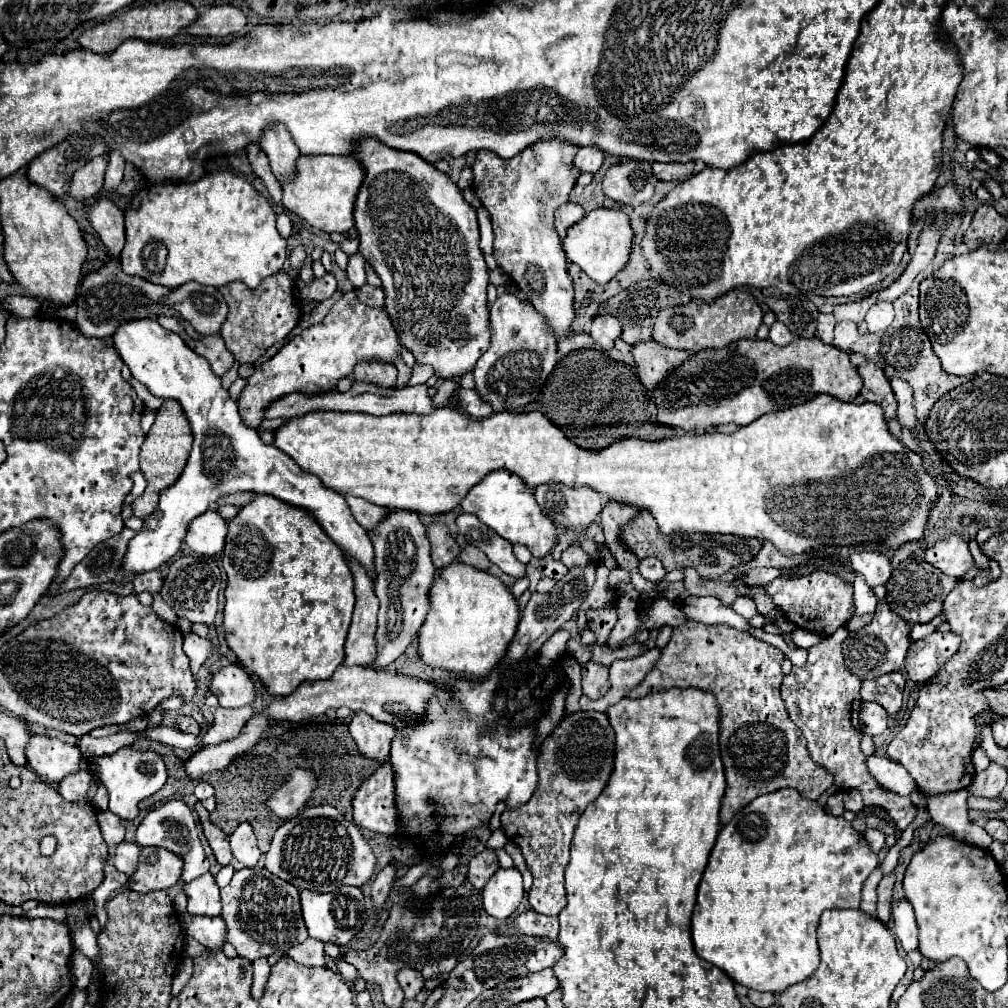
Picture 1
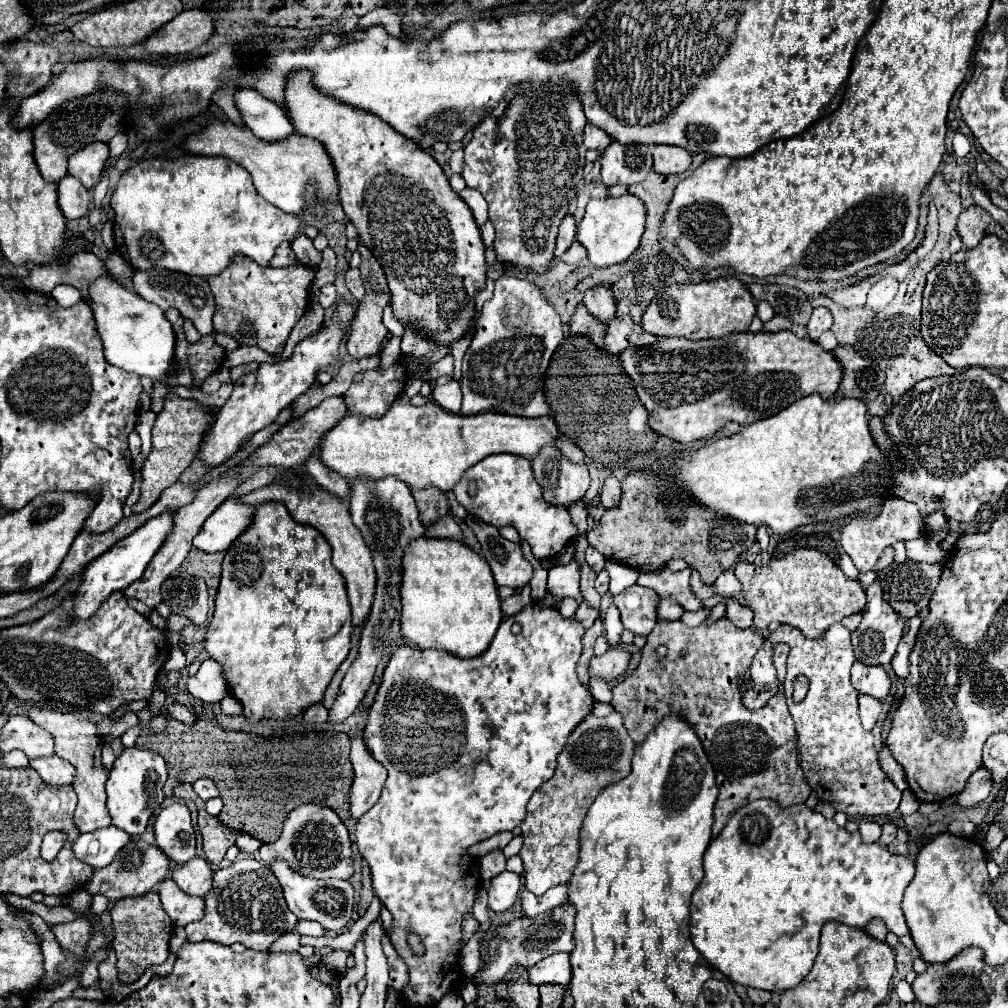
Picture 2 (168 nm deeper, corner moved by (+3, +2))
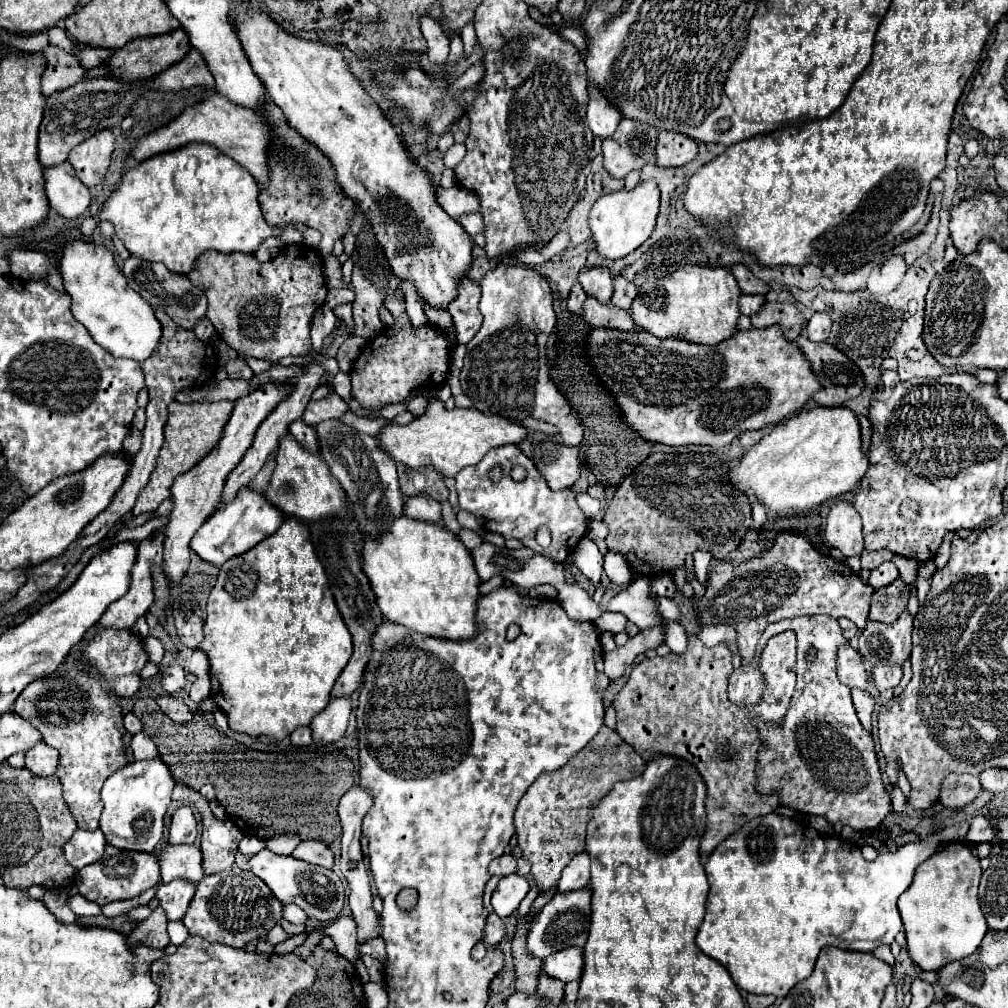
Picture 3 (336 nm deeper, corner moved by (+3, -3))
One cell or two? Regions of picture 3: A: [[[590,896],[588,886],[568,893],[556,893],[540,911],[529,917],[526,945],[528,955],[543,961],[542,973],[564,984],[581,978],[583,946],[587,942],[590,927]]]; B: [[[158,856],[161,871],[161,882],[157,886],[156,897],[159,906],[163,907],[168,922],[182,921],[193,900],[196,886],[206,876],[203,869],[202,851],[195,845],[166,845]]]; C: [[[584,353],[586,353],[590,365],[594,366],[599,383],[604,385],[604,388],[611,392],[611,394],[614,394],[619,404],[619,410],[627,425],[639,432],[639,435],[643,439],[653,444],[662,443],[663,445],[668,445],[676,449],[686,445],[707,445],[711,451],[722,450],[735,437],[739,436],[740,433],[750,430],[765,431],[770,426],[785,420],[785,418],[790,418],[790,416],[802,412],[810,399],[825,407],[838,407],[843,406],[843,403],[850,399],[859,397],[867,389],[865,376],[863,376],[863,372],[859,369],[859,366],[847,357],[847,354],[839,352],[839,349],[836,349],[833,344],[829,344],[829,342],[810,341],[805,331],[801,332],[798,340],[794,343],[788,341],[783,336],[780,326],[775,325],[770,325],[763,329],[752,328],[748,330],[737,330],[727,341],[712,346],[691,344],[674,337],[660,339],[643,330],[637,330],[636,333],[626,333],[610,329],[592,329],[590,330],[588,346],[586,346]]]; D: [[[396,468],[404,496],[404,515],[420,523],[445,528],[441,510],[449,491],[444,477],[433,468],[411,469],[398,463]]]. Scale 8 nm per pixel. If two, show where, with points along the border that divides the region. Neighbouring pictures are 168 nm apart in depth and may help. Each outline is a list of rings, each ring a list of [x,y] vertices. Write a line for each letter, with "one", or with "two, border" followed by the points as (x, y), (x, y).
A: two, border (582, 948), (580, 946), (561, 948), (557, 952), (550, 954), (543, 961)
B: two, border (161, 882), (184, 879), (196, 885)
C: two, border (796, 343), (809, 361), (814, 375), (821, 385), (812, 398)
D: two, border (404, 497), (427, 495), (441, 504)

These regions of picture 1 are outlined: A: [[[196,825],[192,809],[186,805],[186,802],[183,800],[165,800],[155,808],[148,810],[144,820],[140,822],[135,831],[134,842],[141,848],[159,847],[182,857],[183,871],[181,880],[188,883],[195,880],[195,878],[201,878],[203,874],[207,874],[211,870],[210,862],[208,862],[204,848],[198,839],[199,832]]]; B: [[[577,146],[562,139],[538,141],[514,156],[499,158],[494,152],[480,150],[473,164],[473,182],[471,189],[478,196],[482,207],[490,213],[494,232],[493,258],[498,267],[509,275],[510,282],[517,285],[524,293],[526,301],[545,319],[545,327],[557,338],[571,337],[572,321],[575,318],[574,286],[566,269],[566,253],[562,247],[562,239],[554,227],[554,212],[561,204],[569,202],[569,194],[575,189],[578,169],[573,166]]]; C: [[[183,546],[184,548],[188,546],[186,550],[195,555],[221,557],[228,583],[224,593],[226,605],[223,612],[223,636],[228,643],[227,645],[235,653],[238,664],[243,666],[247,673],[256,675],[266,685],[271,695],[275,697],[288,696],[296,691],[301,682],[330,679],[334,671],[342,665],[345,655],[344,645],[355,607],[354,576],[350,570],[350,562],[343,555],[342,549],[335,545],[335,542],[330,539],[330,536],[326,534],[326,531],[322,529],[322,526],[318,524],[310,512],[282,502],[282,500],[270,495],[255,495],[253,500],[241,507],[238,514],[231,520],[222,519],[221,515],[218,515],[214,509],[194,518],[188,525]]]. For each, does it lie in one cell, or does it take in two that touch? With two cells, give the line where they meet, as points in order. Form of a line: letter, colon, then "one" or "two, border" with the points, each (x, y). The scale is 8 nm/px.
A: one
B: one
C: two, border (227, 520), (226, 534), (220, 555)

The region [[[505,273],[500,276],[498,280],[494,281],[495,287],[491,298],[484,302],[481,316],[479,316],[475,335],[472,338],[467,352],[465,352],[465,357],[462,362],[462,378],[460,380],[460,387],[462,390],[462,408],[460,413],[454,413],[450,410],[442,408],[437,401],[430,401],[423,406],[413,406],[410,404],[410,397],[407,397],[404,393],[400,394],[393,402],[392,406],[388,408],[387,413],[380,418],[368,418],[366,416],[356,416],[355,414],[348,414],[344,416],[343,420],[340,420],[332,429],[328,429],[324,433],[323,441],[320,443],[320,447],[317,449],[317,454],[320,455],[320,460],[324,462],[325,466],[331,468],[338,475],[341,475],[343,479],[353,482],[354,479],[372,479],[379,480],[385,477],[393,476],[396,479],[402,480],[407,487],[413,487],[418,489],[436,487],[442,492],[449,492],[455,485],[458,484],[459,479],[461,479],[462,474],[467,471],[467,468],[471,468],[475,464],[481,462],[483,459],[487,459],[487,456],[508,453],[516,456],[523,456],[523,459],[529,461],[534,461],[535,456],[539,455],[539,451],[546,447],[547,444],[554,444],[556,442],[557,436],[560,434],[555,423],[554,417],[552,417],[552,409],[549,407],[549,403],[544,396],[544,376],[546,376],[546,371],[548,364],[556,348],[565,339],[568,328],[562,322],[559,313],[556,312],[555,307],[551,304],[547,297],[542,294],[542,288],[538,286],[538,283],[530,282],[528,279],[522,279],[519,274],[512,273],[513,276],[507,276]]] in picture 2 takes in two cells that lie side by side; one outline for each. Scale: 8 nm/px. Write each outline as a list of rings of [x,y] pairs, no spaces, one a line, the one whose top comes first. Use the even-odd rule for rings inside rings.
[[[505,273],[494,281],[491,298],[484,302],[475,335],[462,362],[462,408],[464,415],[488,411],[526,418],[552,417],[544,396],[544,376],[556,348],[568,328],[538,283]]]
[[[404,393],[400,394],[388,408],[387,413],[380,418],[368,418],[350,413],[344,416],[339,424],[324,433],[323,441],[317,449],[320,460],[350,482],[360,478],[379,480],[393,476],[402,480],[407,487],[418,489],[436,487],[447,493],[458,484],[467,468],[487,459],[487,456],[508,453],[534,461],[539,451],[547,444],[554,444],[560,434],[554,417],[526,418],[494,411],[464,415],[442,408],[437,401],[430,401],[417,407],[410,404],[409,399],[410,397]]]

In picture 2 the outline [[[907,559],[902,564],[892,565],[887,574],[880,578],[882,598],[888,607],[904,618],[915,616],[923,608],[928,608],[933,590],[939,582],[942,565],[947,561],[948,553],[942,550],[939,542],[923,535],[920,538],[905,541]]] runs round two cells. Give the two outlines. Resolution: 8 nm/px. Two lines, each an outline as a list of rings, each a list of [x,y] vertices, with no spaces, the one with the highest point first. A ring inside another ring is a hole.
[[[923,535],[920,538],[905,541],[907,559],[922,563],[945,564],[948,553],[942,550],[939,542]]]
[[[910,559],[892,565],[880,578],[882,598],[895,612],[906,619],[911,618],[921,609],[928,608],[941,572],[941,564]]]

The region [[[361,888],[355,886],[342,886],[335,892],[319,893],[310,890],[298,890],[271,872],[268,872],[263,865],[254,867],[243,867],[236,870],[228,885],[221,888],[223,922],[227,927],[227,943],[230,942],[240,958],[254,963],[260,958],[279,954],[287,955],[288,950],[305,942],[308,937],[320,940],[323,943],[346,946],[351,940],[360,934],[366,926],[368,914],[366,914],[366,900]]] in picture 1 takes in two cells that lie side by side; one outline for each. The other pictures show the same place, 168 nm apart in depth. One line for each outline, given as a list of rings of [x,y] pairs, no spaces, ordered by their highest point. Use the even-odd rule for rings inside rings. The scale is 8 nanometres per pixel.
[[[263,865],[243,867],[235,871],[228,885],[221,888],[221,917],[223,922],[226,922],[227,943],[230,942],[236,948],[240,958],[254,963],[255,960],[267,959],[274,954],[287,955],[290,948],[308,939],[309,934],[303,922],[300,891],[289,882],[285,882],[268,872]]]
[[[342,886],[335,892],[319,893],[310,890],[300,891],[301,910],[303,922],[306,925],[309,937],[323,943],[346,946],[360,934],[366,926],[366,900],[361,888],[355,886]]]

